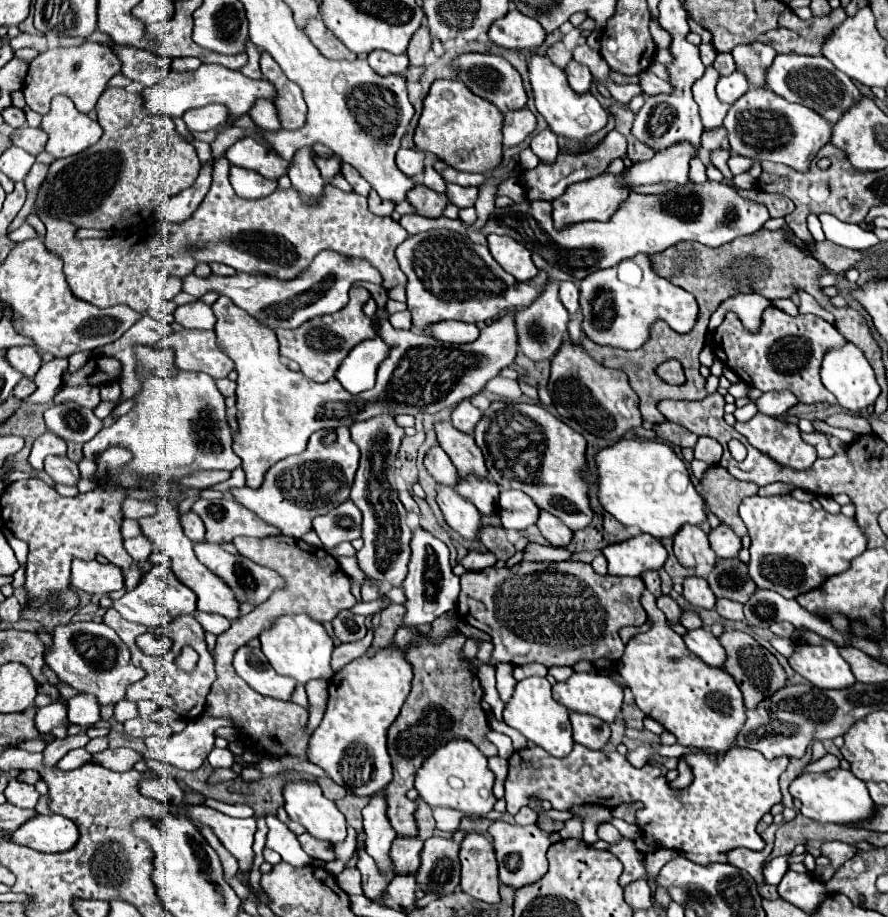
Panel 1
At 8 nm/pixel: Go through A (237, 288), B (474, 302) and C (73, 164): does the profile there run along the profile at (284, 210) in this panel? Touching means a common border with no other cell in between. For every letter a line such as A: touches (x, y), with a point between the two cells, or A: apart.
A: touches (312, 260)
B: touches (398, 262)
C: touches (58, 218)

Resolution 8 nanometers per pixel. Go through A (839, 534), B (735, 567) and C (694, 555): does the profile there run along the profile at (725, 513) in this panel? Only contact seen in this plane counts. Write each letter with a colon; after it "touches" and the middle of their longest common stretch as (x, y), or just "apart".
A: touches (739, 513)
B: apart
C: apart

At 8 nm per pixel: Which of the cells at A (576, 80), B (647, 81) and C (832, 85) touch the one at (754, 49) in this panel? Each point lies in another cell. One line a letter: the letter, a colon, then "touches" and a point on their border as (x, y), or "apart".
A: apart
B: apart
C: touches (768, 68)

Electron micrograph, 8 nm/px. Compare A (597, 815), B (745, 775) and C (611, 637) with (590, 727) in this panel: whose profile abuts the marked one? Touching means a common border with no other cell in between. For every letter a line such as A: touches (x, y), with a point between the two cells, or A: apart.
A: apart
B: touches (587, 747)
C: apart

